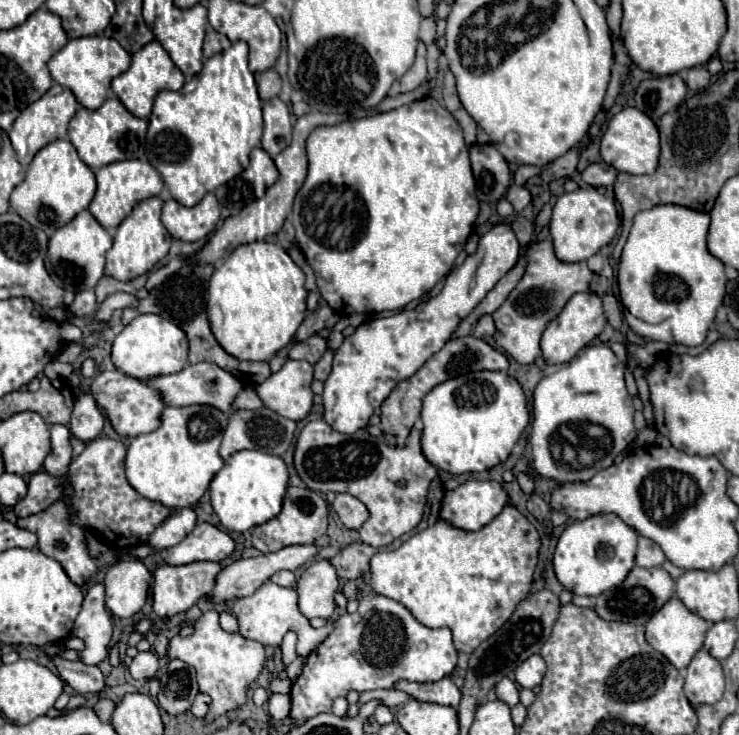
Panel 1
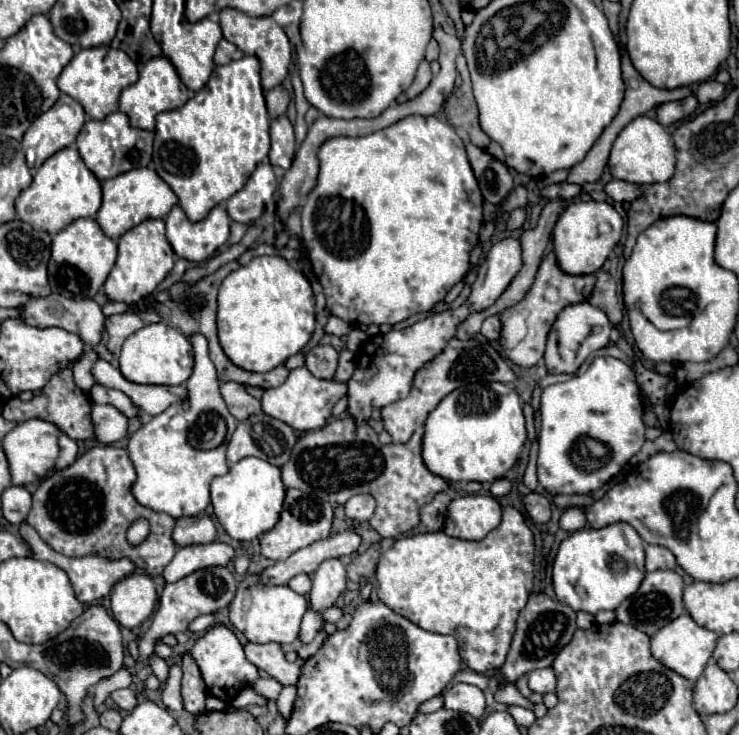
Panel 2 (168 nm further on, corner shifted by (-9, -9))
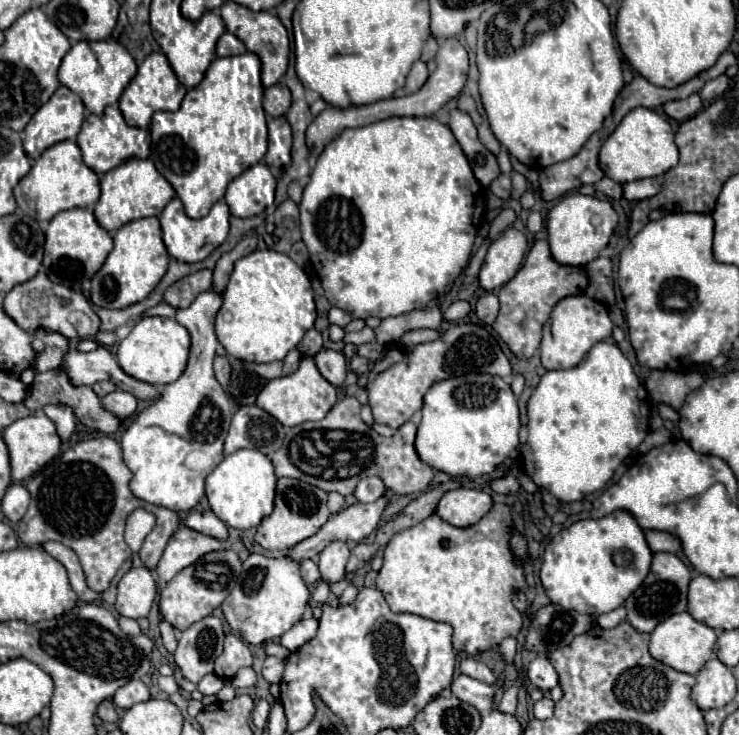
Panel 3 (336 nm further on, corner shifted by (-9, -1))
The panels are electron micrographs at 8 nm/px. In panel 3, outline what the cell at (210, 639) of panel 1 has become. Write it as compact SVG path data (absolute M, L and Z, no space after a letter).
M227 633L223 653L215 661L215 675L225 681L231 681L239 669L251 667L251 663L253 663L253 655L247 643L241 637Z

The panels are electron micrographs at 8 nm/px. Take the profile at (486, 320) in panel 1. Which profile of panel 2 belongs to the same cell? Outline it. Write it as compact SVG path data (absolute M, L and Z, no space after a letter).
M497 315L487 317L487 319L483 321L481 333L483 333L487 339L499 339L499 337L501 337L501 323L499 323L499 317L497 317Z

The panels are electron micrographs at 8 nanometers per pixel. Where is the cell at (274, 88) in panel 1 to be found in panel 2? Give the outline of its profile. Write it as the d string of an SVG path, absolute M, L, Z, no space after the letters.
M277 85L275 89L265 91L265 103L267 103L267 113L269 113L269 117L285 115L289 101L291 101L291 97L289 97L289 93L285 91L283 85Z

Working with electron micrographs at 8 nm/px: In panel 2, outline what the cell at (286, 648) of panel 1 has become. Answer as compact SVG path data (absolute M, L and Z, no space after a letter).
M307 609L305 617L303 617L303 623L301 623L301 633L299 633L301 641L303 643L309 643L321 627L323 627L323 621L321 621L319 613L313 611L313 609Z

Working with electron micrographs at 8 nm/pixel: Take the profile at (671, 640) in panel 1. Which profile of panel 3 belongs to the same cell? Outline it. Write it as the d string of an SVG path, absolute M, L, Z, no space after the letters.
M675 613L673 617L667 617L665 621L661 621L661 625L657 625L657 629L653 629L651 641L649 641L649 653L657 661L661 661L677 671L697 675L701 671L701 667L705 665L705 661L711 659L715 641L717 641L717 635L709 625L695 621L689 613Z

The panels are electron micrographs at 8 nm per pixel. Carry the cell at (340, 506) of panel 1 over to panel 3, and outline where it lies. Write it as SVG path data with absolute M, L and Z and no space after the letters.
M369 477L357 485L353 495L359 503L373 503L379 497L383 497L383 493L385 493L385 485L377 477Z

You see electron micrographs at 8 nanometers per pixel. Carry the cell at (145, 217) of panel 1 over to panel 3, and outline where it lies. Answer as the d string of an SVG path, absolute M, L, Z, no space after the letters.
M145 217L145 219L135 219L131 223L125 223L115 233L113 241L115 241L113 251L109 253L103 267L91 279L91 285L93 285L91 303L105 309L121 309L125 305L143 301L161 281L171 259L163 243L161 225L157 217Z

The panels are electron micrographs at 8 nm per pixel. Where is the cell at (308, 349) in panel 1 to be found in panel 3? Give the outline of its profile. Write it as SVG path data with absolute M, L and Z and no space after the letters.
M321 349L315 357L313 357L319 373L331 383L331 385L341 385L345 381L347 375L347 361L343 357L343 353L333 351L333 349Z

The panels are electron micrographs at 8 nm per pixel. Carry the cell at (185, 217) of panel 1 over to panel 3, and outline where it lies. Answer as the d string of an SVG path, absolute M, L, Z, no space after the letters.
M173 197L169 201L169 205L163 209L161 213L161 229L163 229L163 243L169 251L171 257L175 257L177 261L185 261L185 263L195 263L195 261L203 261L213 249L217 249L225 239L230 230L231 213L229 207L225 205L225 201L217 201L217 205L213 205L213 209L209 211L207 217L201 219L191 219L185 215L183 205L177 197Z

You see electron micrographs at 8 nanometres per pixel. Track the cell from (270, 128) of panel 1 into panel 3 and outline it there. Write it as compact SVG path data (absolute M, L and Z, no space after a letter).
M269 117L269 149L265 163L271 169L279 169L291 163L291 125L285 117Z

